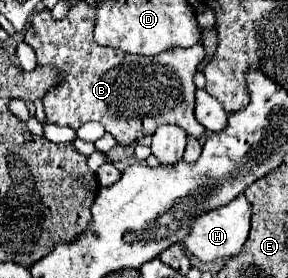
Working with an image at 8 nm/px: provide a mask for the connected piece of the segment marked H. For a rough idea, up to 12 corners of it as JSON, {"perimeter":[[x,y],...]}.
{"perimeter":[[240,194],[198,216],[186,250],[202,262],[230,260],[250,232]]}

